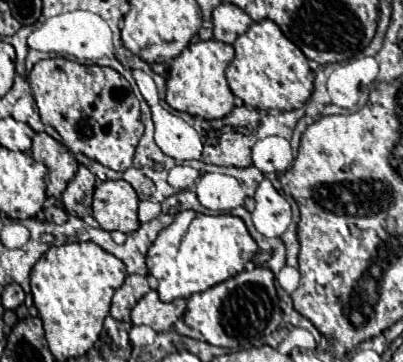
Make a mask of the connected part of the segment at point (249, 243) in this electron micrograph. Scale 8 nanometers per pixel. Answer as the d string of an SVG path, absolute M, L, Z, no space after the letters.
M180 211L172 225L168 225L152 243L152 247L148 249L146 255L146 265L148 265L148 273L154 275L158 279L158 295L162 301L174 301L174 299L188 299L190 295L198 293L198 291L206 291L216 283L222 283L234 275L238 275L240 271L244 271L246 259L242 257L246 255L254 255L258 251L256 241L250 237L244 221L240 217L234 215L204 215L204 213L196 213L196 211Z

